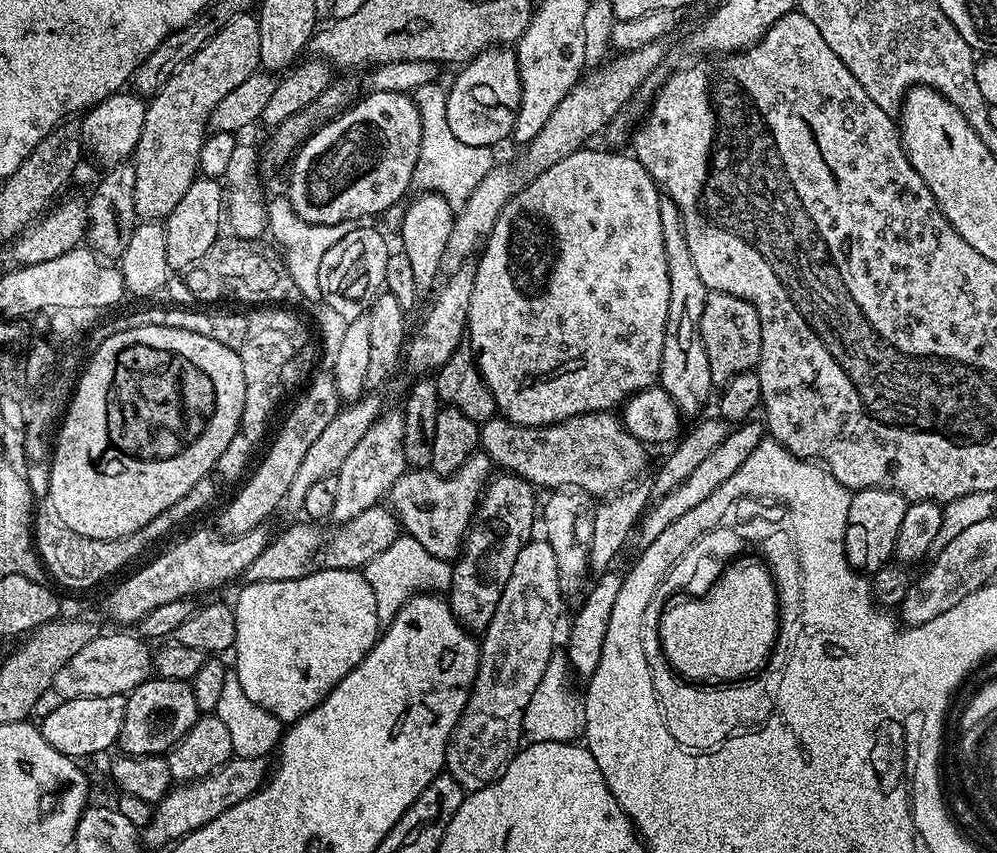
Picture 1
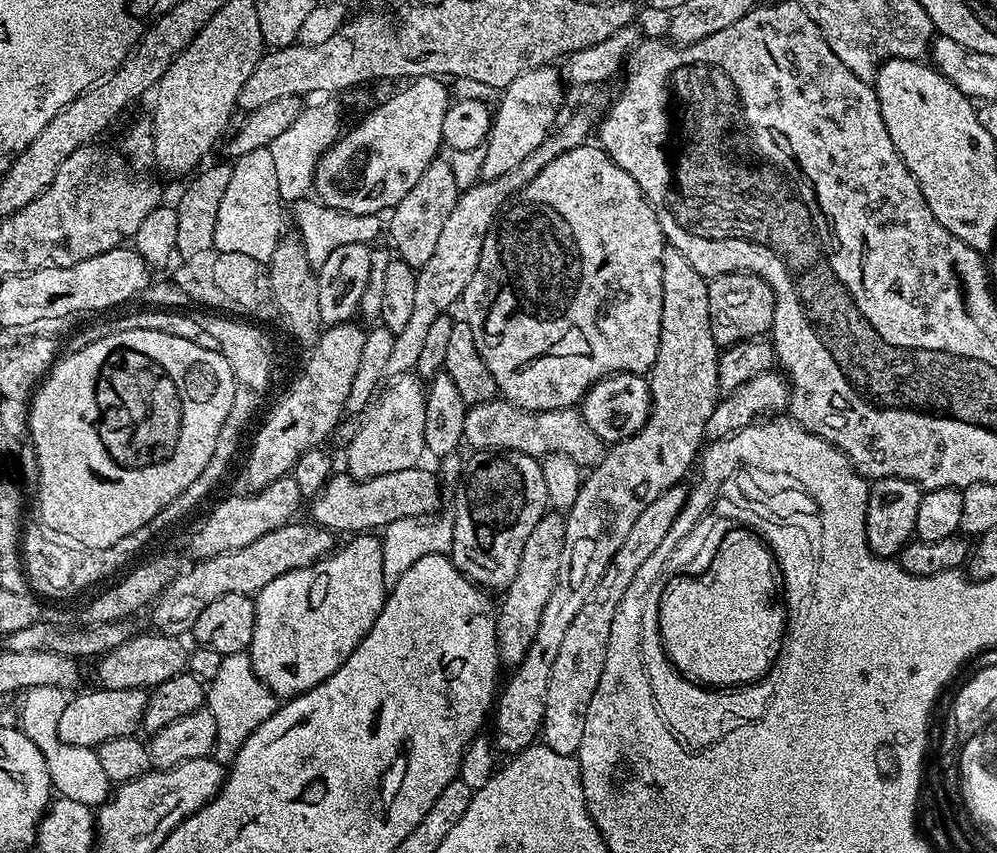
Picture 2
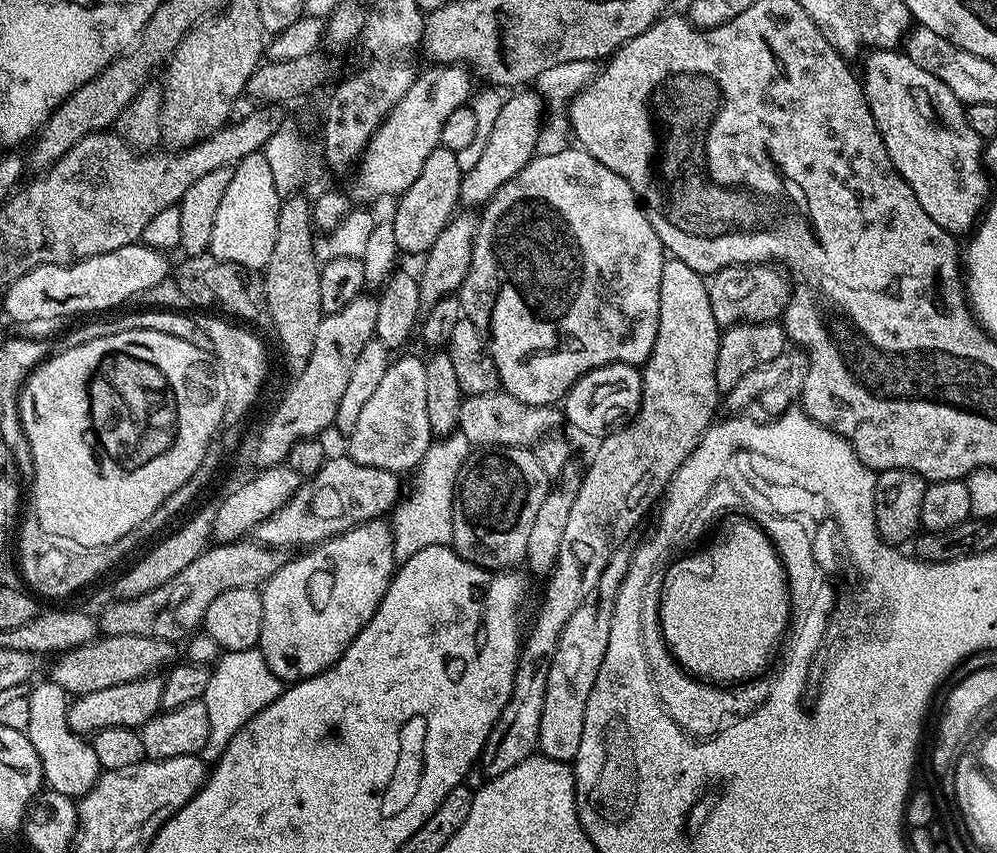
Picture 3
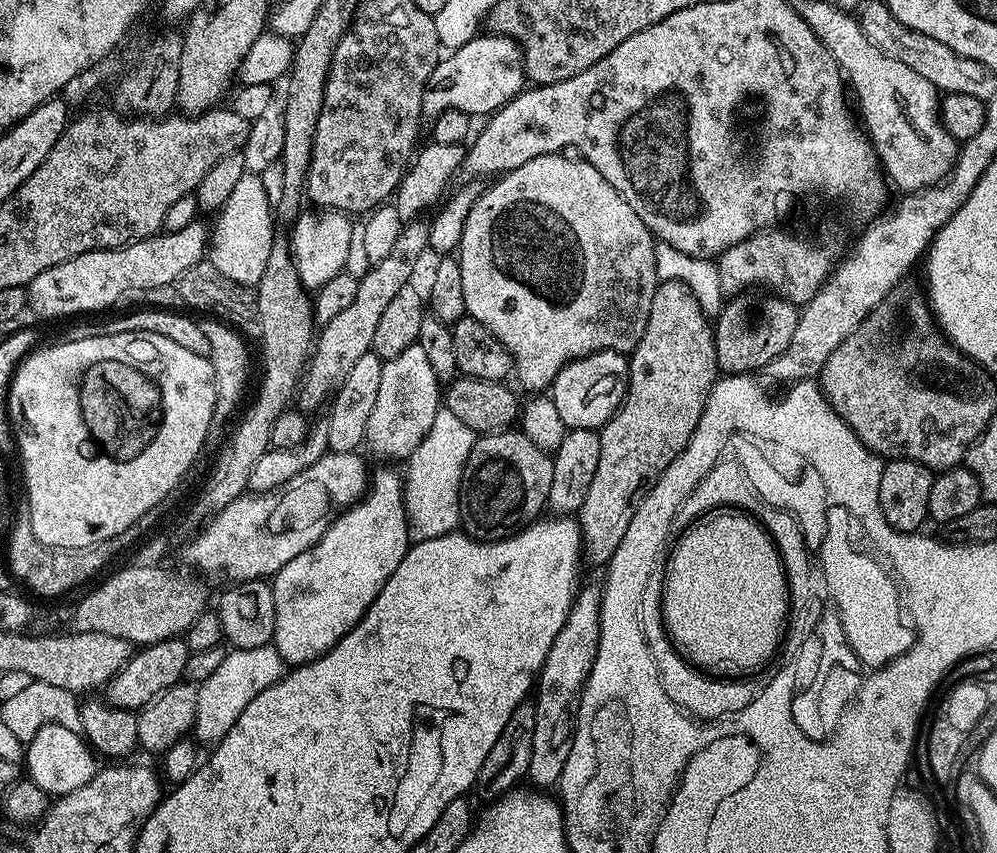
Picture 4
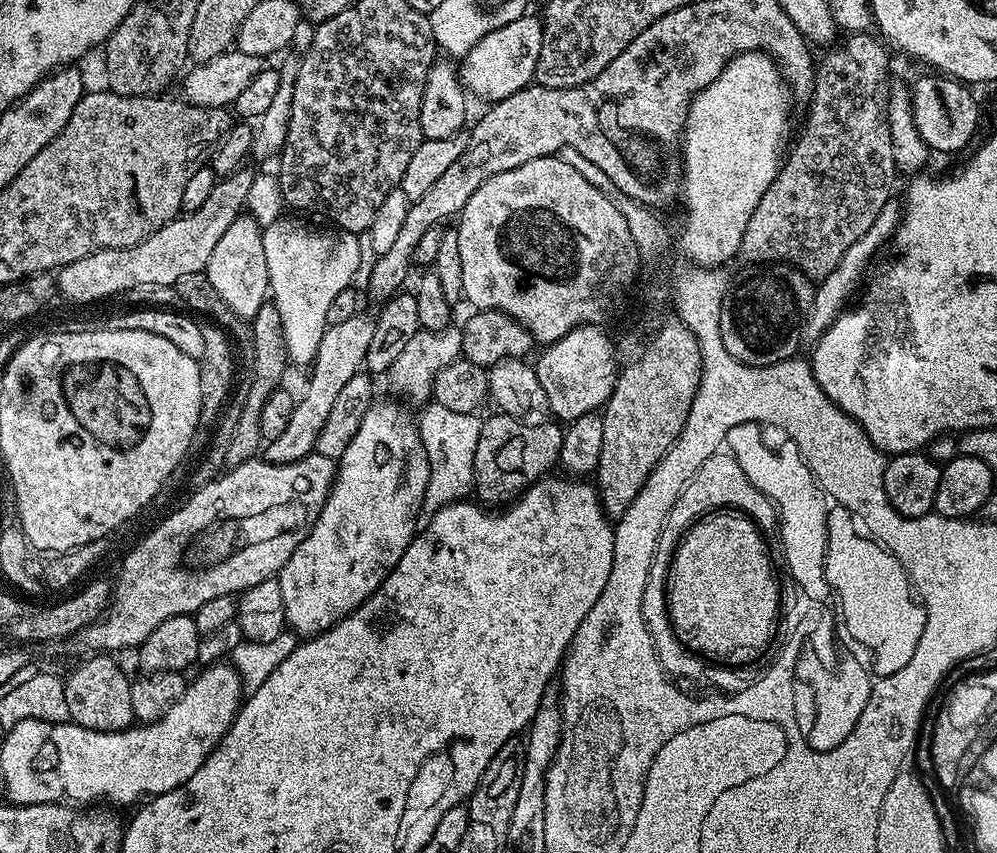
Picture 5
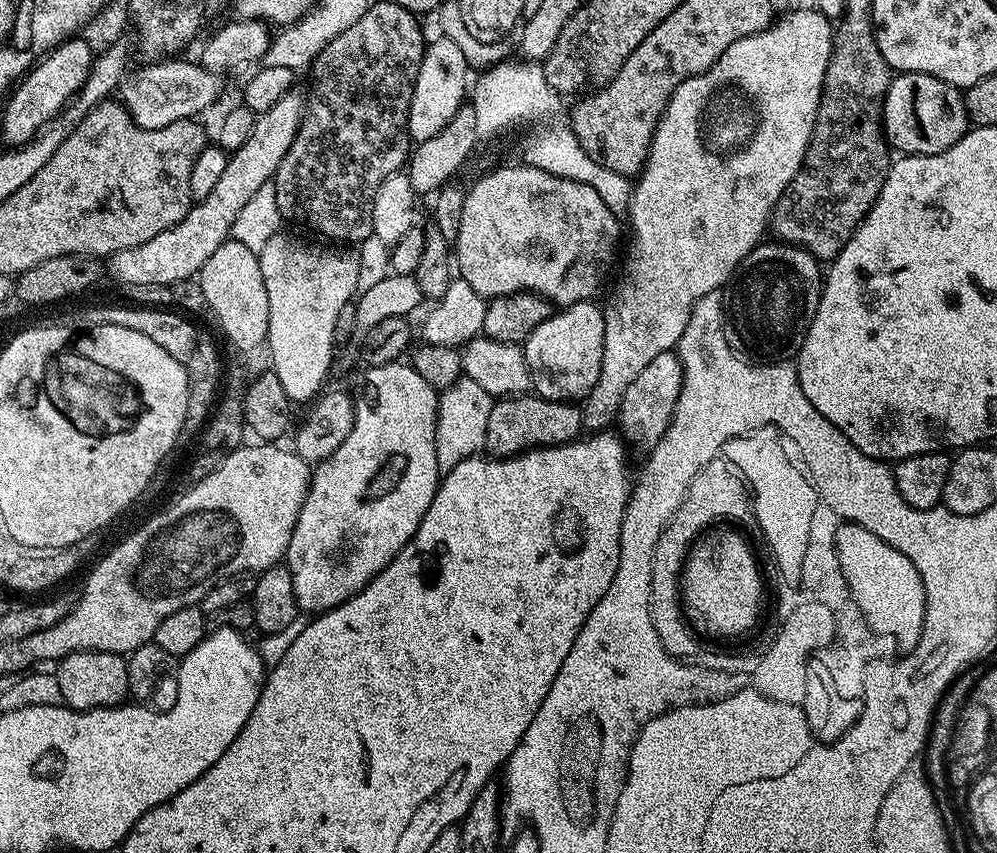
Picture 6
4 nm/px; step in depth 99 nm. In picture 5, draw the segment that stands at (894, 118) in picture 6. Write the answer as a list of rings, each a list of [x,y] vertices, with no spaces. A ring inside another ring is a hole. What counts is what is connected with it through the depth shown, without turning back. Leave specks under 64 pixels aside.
[[[928,74],[916,85],[911,85],[912,117],[918,134],[922,134],[929,149],[936,152],[960,152],[972,140],[976,127],[980,124],[980,108],[972,97],[969,85],[953,80],[943,74]]]

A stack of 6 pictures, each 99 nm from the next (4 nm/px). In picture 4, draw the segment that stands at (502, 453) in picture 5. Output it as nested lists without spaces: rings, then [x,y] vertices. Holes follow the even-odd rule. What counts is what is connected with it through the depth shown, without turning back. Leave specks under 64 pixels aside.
[[[519,430],[489,432],[481,435],[470,450],[460,483],[460,522],[463,531],[475,540],[505,540],[545,511],[550,494],[550,478],[554,478],[552,456],[543,452],[526,434]]]

